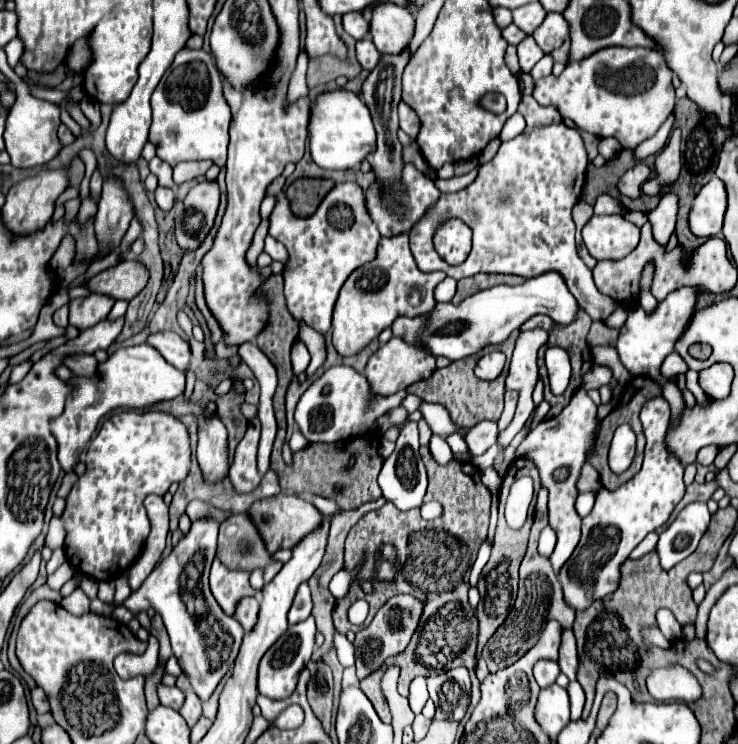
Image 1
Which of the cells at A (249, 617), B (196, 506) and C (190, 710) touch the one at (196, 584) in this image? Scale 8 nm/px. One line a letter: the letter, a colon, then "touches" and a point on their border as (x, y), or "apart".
A: touches (239, 624)
B: touches (200, 516)
C: touches (196, 695)

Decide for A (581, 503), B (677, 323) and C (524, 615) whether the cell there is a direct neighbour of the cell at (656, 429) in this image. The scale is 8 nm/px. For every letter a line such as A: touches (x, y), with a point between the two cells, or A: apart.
A: touches (592, 508)
B: touches (669, 405)
C: touches (563, 594)

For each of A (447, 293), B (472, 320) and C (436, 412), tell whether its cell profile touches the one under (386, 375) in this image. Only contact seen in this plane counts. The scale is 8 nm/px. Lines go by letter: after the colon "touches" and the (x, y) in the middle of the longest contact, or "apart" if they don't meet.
A: apart
B: touches (415, 346)
C: apart

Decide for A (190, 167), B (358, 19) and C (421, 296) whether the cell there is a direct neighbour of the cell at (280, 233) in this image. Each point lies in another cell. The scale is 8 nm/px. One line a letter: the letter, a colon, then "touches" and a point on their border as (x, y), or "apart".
A: apart
B: apart
C: touches (347, 279)

